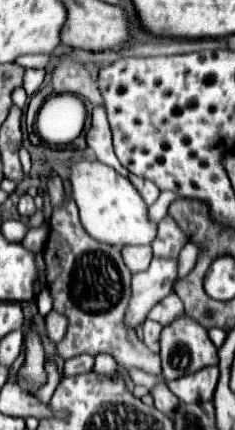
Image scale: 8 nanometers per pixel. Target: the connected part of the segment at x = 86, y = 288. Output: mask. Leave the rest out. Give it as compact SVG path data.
M64 179L64 203L52 211L50 235L44 247L46 263L46 287L54 299L54 311L68 319L68 331L60 343L56 343L56 355L72 359L88 353L110 353L120 367L138 367L152 375L160 375L160 357L138 339L136 331L124 323L126 305L130 303L130 279L132 273L122 259L122 251L108 243L92 239L78 219L78 209L70 193L70 179Z

